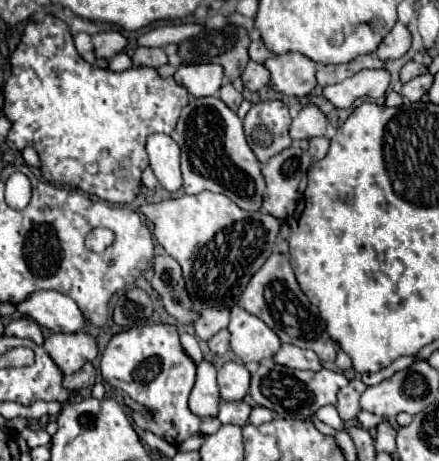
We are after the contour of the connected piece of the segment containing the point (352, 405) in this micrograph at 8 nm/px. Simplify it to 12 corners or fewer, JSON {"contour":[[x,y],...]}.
{"contour":[[352,379],[338,393],[338,413],[354,421],[360,413],[360,395],[366,385]]}

